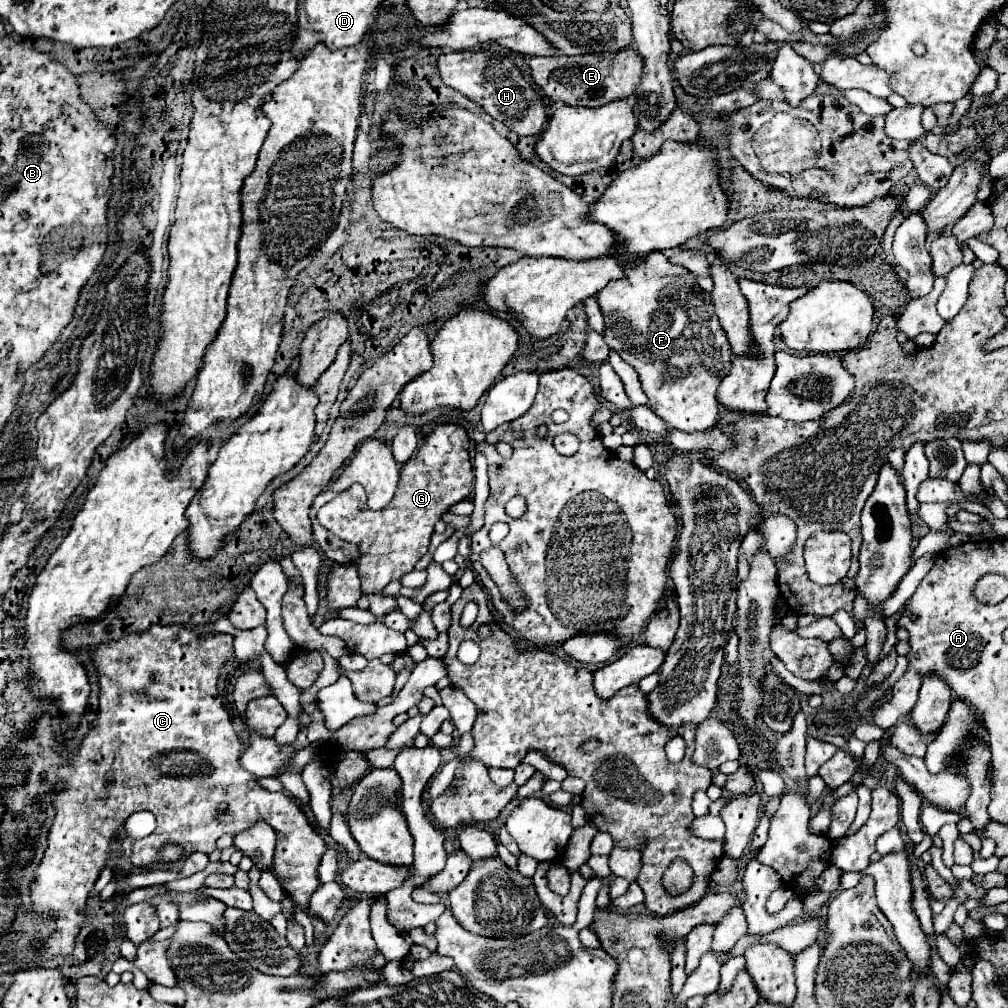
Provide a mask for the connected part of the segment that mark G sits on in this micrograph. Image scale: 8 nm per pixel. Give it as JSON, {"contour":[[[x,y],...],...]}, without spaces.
{"contour":[[[437,424],[427,436],[423,446],[411,456],[411,460],[407,460],[407,464],[401,466],[401,482],[397,488],[395,498],[391,500],[391,504],[383,510],[369,510],[365,504],[365,488],[361,484],[353,484],[351,488],[343,490],[343,494],[335,496],[331,502],[323,504],[317,510],[317,520],[321,526],[325,526],[331,534],[353,542],[361,548],[361,556],[355,562],[357,570],[359,570],[359,578],[361,578],[361,588],[365,594],[371,592],[381,592],[381,588],[385,588],[389,582],[393,582],[395,578],[401,578],[401,568],[413,568],[417,561],[423,557],[427,550],[428,544],[433,535],[435,524],[441,520],[441,514],[447,512],[453,504],[463,502],[471,496],[473,492],[473,466],[469,460],[469,438],[463,426],[459,424]]]}

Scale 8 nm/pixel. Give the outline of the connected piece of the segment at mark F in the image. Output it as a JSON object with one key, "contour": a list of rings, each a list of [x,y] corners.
{"contour":[[[653,252],[647,260],[627,268],[625,280],[609,282],[599,294],[599,306],[605,316],[605,342],[639,374],[647,406],[665,420],[667,426],[683,432],[705,432],[717,424],[715,392],[731,370],[731,346],[713,310],[711,296],[699,288],[697,278],[679,264],[673,264],[661,252]]]}

